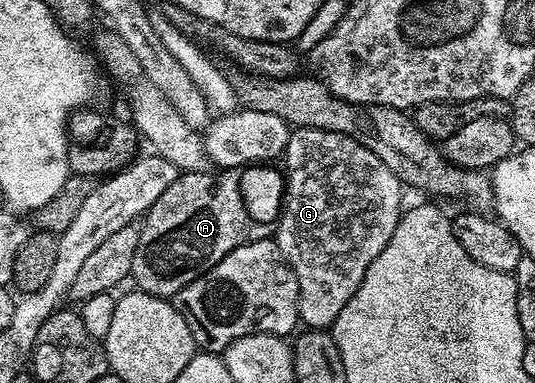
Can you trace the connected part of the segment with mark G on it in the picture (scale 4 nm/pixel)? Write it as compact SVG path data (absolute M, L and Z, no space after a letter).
M322 128L293 129L283 162L288 169L288 183L282 186L282 209L274 240L298 280L300 322L313 330L328 330L350 302L350 296L358 292L370 264L374 264L382 248L390 244L390 236L394 236L402 213L402 184L370 148L350 136Z

